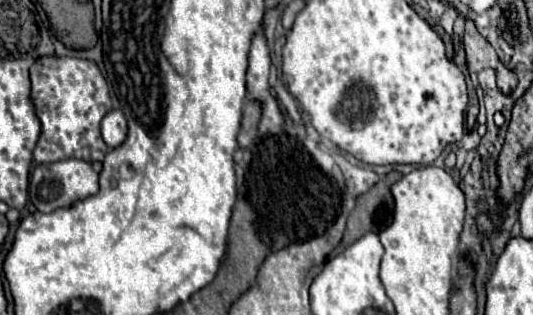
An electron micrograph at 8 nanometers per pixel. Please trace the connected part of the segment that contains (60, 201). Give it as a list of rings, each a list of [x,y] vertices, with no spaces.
[[[62,159],[52,165],[36,165],[30,175],[30,201],[38,211],[50,213],[58,207],[68,207],[78,199],[90,197],[98,193],[98,173],[94,173],[92,165],[82,159]]]

